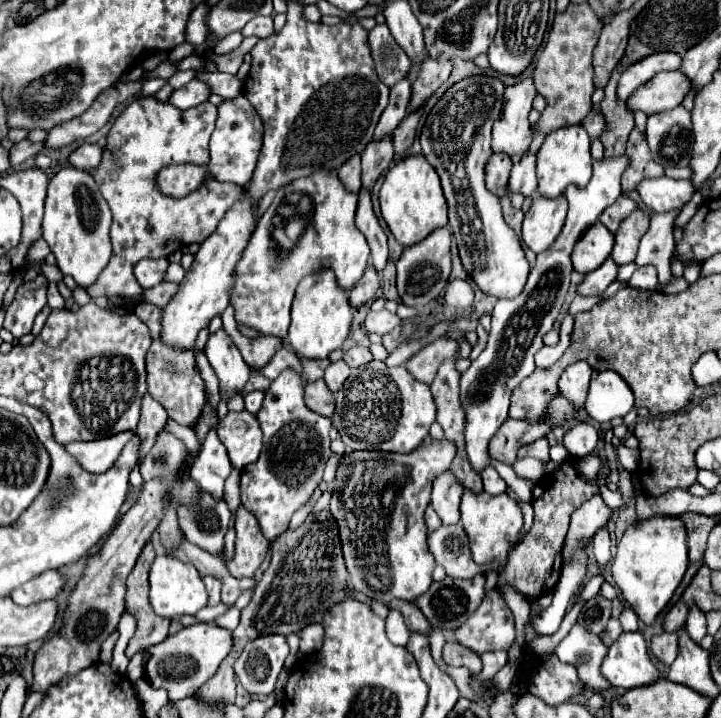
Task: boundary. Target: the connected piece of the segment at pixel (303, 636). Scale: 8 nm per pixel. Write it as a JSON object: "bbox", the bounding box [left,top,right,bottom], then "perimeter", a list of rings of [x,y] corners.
{"bbox":[299,623,323,655],"perimeter":[[[311,623],[307,627],[303,627],[303,631],[299,631],[299,651],[303,655],[311,655],[315,651],[319,651],[319,647],[323,645],[323,627],[319,623]]]}

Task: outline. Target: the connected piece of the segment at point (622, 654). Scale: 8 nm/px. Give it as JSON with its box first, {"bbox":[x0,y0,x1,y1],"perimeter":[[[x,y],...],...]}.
{"bbox":[601,631,659,689],"perimeter":[[[639,631],[621,633],[601,663],[601,675],[613,687],[623,689],[643,687],[659,679],[659,671],[653,665],[647,643]]]}

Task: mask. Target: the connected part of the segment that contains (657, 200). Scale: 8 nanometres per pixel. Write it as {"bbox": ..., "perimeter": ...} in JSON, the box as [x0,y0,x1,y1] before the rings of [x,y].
{"bbox":[637,177,693,213],"perimeter":[[[671,177],[643,179],[637,185],[637,193],[641,195],[647,209],[653,213],[681,209],[685,203],[689,203],[693,195],[689,179],[671,179]]]}

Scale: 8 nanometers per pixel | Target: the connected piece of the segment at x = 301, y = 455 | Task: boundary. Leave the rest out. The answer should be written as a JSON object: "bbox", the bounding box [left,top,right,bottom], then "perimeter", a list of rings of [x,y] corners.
{"bbox":[241,369,331,541],"perimeter":[[[285,369],[271,383],[257,419],[263,431],[263,451],[257,463],[249,463],[241,473],[241,503],[253,511],[263,535],[273,541],[287,531],[291,515],[307,503],[321,483],[325,463],[331,457],[331,421],[307,409],[303,401],[303,379],[293,369]]]}

